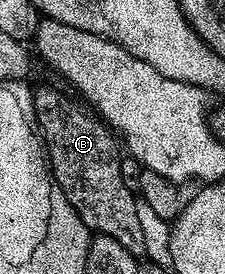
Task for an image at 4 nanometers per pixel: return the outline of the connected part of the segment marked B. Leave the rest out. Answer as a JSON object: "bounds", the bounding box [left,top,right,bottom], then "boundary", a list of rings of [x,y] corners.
{"bounds":[33,85,144,254],"boundary":[[[50,85],[35,88],[33,95],[36,128],[42,134],[50,169],[76,215],[80,215],[91,234],[116,239],[129,253],[144,254],[143,232],[136,216],[138,201],[135,194],[124,187],[120,175],[120,145],[115,134],[89,108],[81,109],[68,94]]]}

